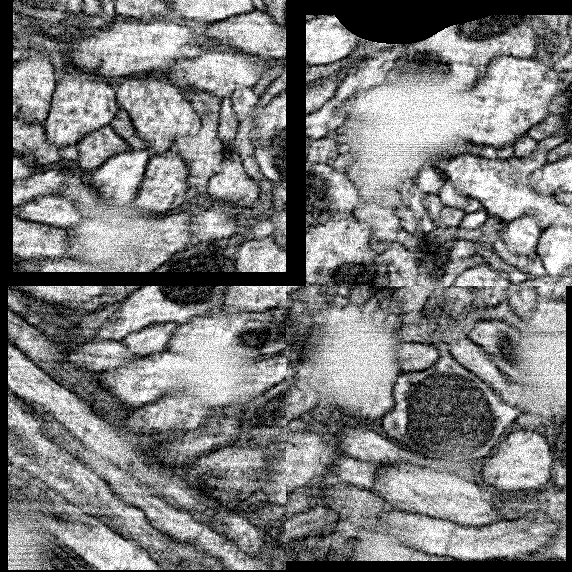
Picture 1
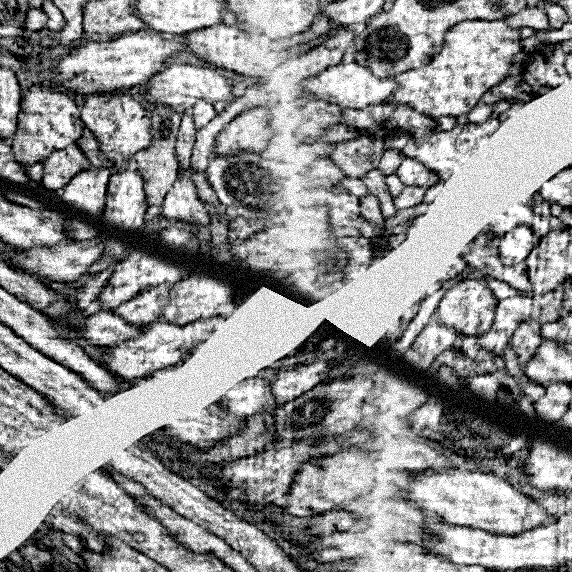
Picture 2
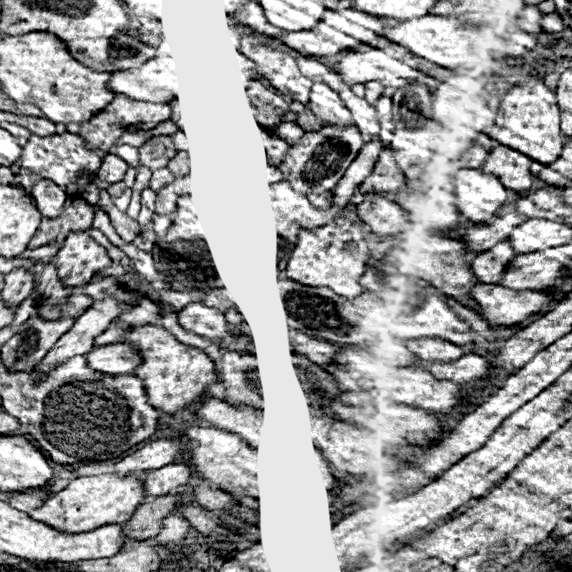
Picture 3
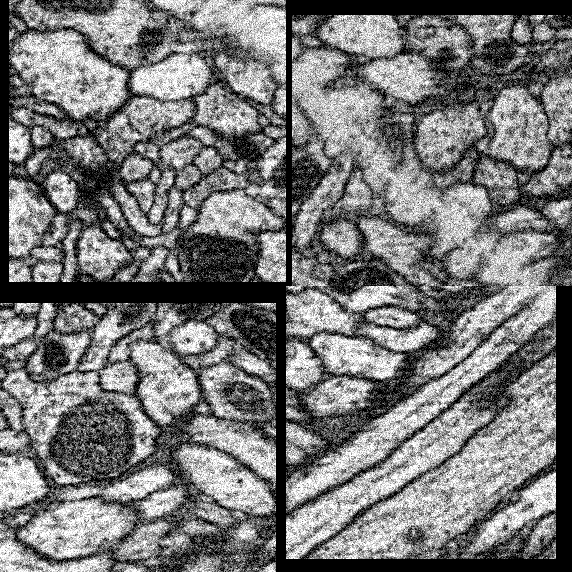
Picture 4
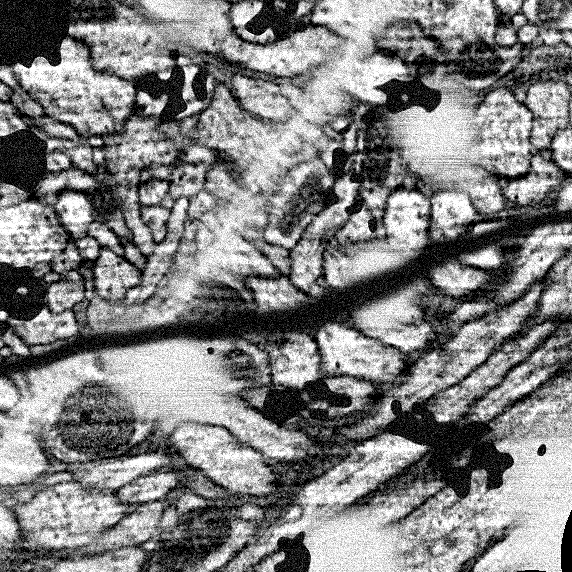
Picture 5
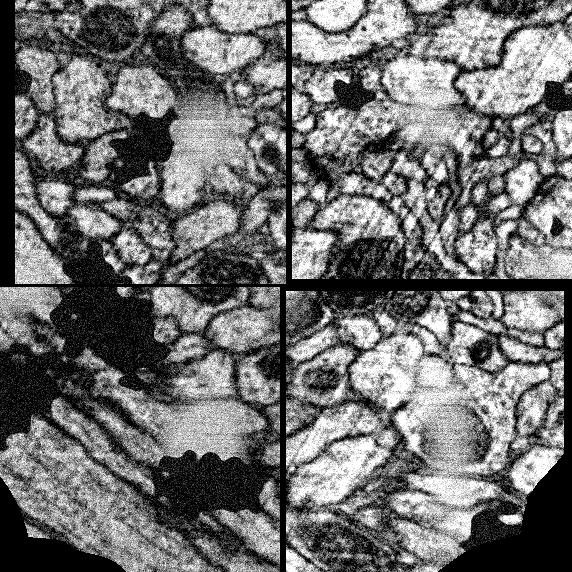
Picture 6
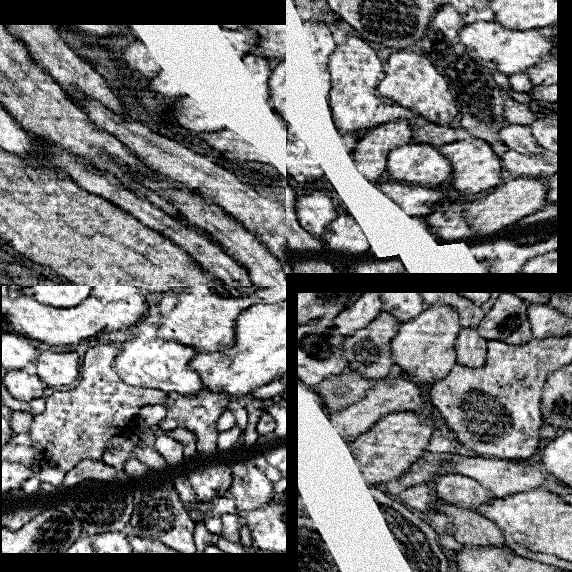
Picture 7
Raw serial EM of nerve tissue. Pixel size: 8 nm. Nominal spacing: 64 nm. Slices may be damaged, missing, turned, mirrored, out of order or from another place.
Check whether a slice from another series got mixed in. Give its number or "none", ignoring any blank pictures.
none

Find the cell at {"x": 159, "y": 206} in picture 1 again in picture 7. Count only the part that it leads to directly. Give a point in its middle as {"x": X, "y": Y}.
{"x": 476, "y": 164}

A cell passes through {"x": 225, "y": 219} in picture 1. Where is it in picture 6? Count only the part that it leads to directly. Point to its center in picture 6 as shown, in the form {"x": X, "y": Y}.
{"x": 263, "y": 202}

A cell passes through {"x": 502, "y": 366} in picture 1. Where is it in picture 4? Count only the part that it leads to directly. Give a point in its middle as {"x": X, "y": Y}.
{"x": 57, "y": 353}

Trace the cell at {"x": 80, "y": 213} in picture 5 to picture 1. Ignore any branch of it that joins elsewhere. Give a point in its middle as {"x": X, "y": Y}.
{"x": 522, "y": 237}

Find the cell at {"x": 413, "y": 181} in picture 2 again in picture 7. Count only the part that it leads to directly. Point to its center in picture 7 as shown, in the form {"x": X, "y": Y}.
{"x": 173, "y": 451}

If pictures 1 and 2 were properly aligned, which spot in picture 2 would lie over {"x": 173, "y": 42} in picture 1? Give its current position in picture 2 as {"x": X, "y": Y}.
{"x": 138, "y": 57}

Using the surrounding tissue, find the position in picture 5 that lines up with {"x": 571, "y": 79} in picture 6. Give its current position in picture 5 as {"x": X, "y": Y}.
{"x": 17, "y": 88}

